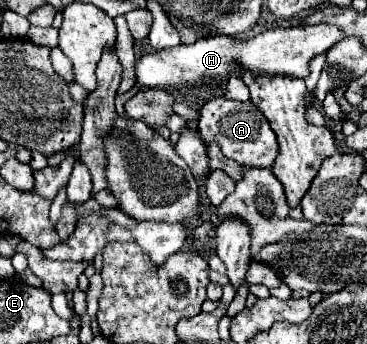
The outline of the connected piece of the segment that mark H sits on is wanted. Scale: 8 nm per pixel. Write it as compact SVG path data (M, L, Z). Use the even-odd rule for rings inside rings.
M296 25L296 27L276 27L268 29L252 39L236 39L226 35L216 35L208 39L198 39L194 45L178 45L172 49L162 49L152 55L144 55L136 61L136 81L144 87L182 87L198 85L198 81L222 83L230 75L242 77L244 71L258 73L278 73L298 79L310 75L310 59L318 53L326 53L330 47L340 43L346 35L336 25ZM242 67L242 69L240 69Z

